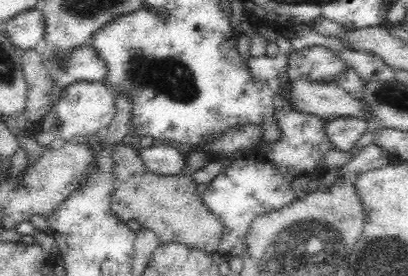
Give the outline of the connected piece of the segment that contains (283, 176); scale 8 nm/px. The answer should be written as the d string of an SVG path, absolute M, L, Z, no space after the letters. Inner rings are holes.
M286 106L274 111L272 121L280 131L277 140L270 142L261 139L250 148L234 150L228 155L222 152L208 154L208 162L218 161L222 164L218 174L208 182L208 189L202 193L201 200L206 209L210 210L226 229L224 240L219 245L218 252L223 258L231 255L241 257L245 251L245 240L250 224L258 216L279 210L282 206L294 203L310 192L310 184L328 170L327 164L323 162L327 152L336 149L326 134L326 120L319 116L303 113Z

